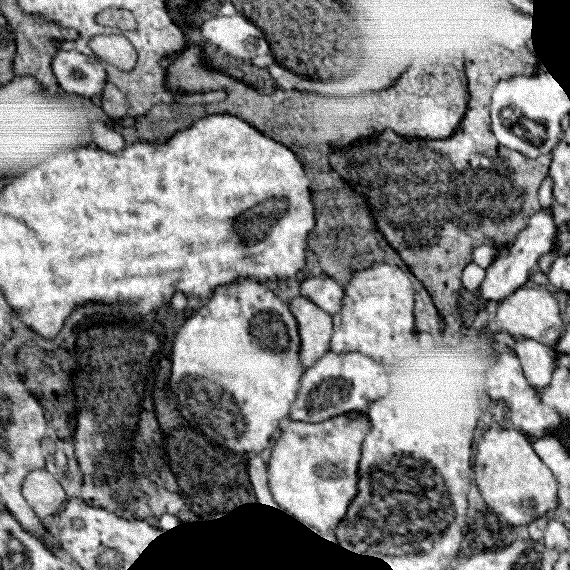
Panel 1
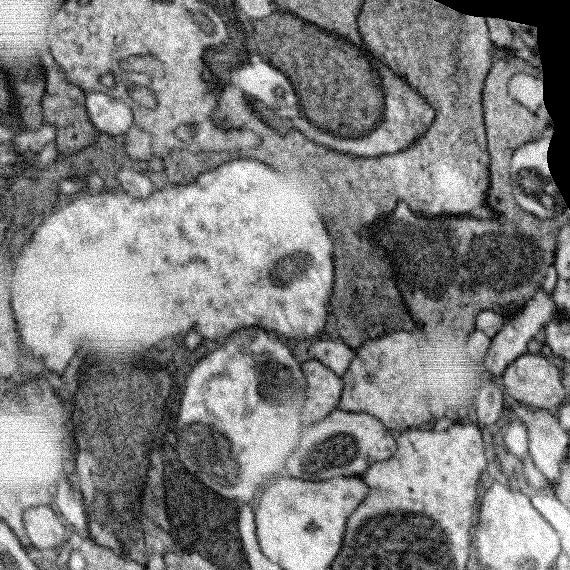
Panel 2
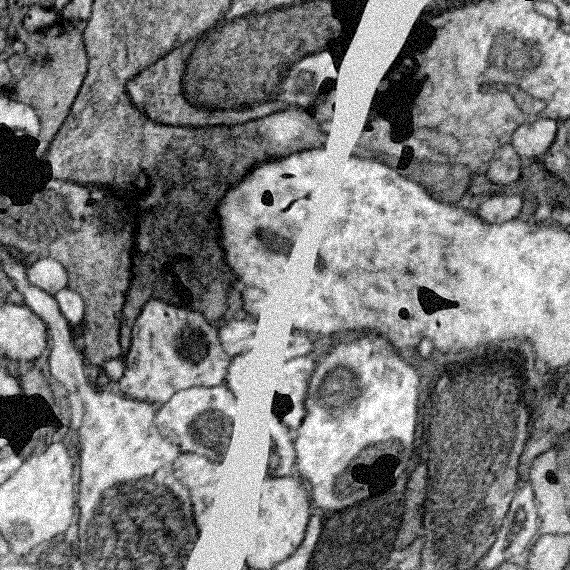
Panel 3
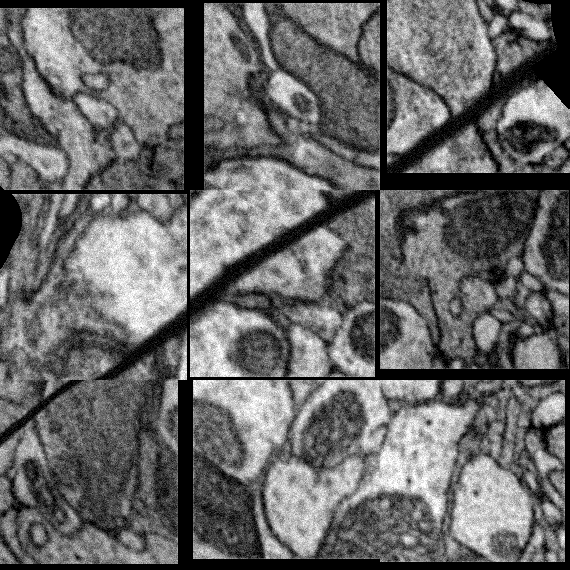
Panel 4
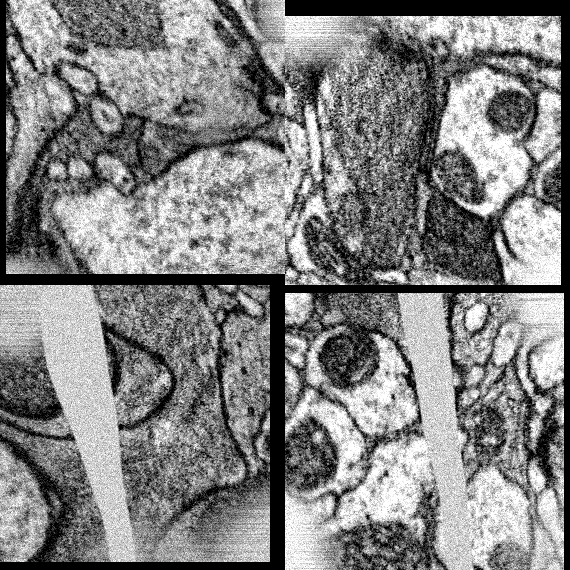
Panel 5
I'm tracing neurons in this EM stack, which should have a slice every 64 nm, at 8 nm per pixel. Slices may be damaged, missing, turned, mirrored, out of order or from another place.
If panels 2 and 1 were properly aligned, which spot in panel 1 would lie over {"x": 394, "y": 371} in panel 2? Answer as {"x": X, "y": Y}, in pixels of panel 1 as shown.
{"x": 382, "y": 304}

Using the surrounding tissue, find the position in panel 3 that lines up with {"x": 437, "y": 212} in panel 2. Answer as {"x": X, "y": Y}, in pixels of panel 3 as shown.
{"x": 108, "y": 172}

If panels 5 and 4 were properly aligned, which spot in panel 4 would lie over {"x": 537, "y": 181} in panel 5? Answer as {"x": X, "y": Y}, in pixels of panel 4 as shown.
{"x": 294, "y": 432}

